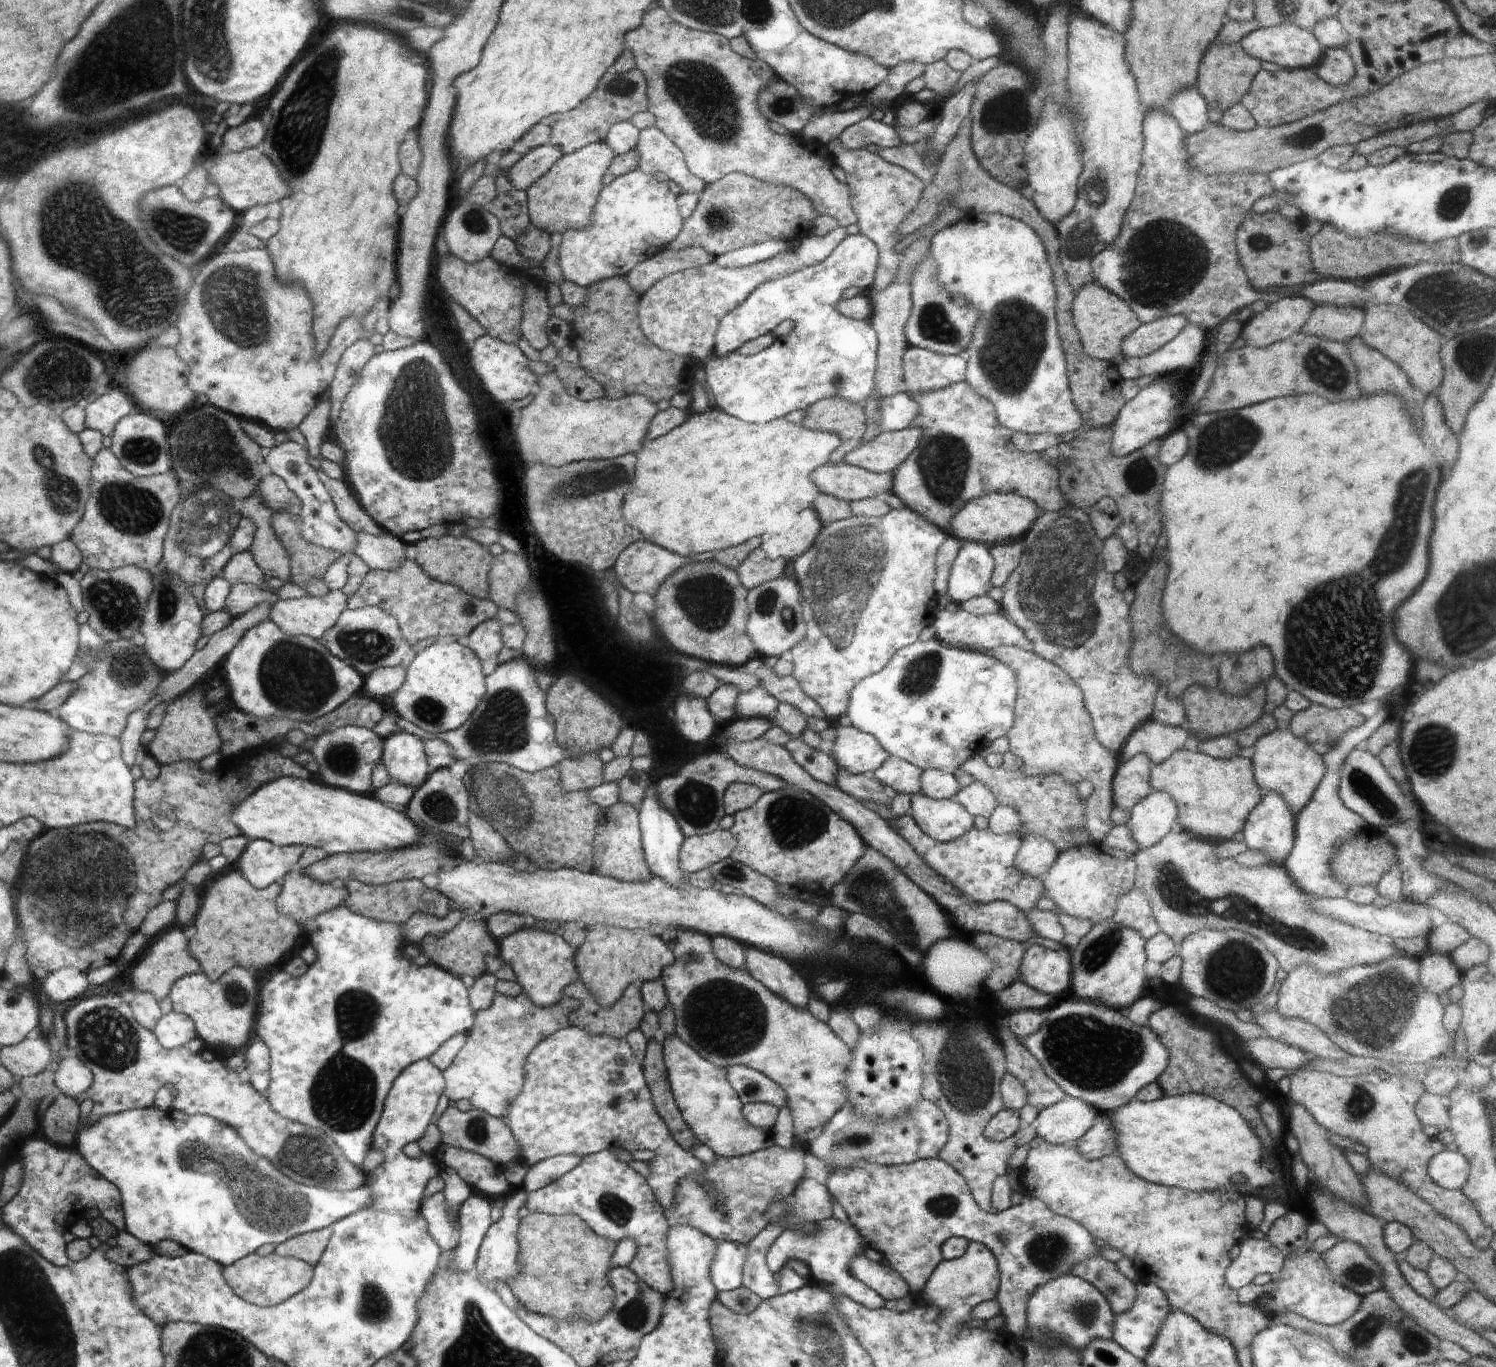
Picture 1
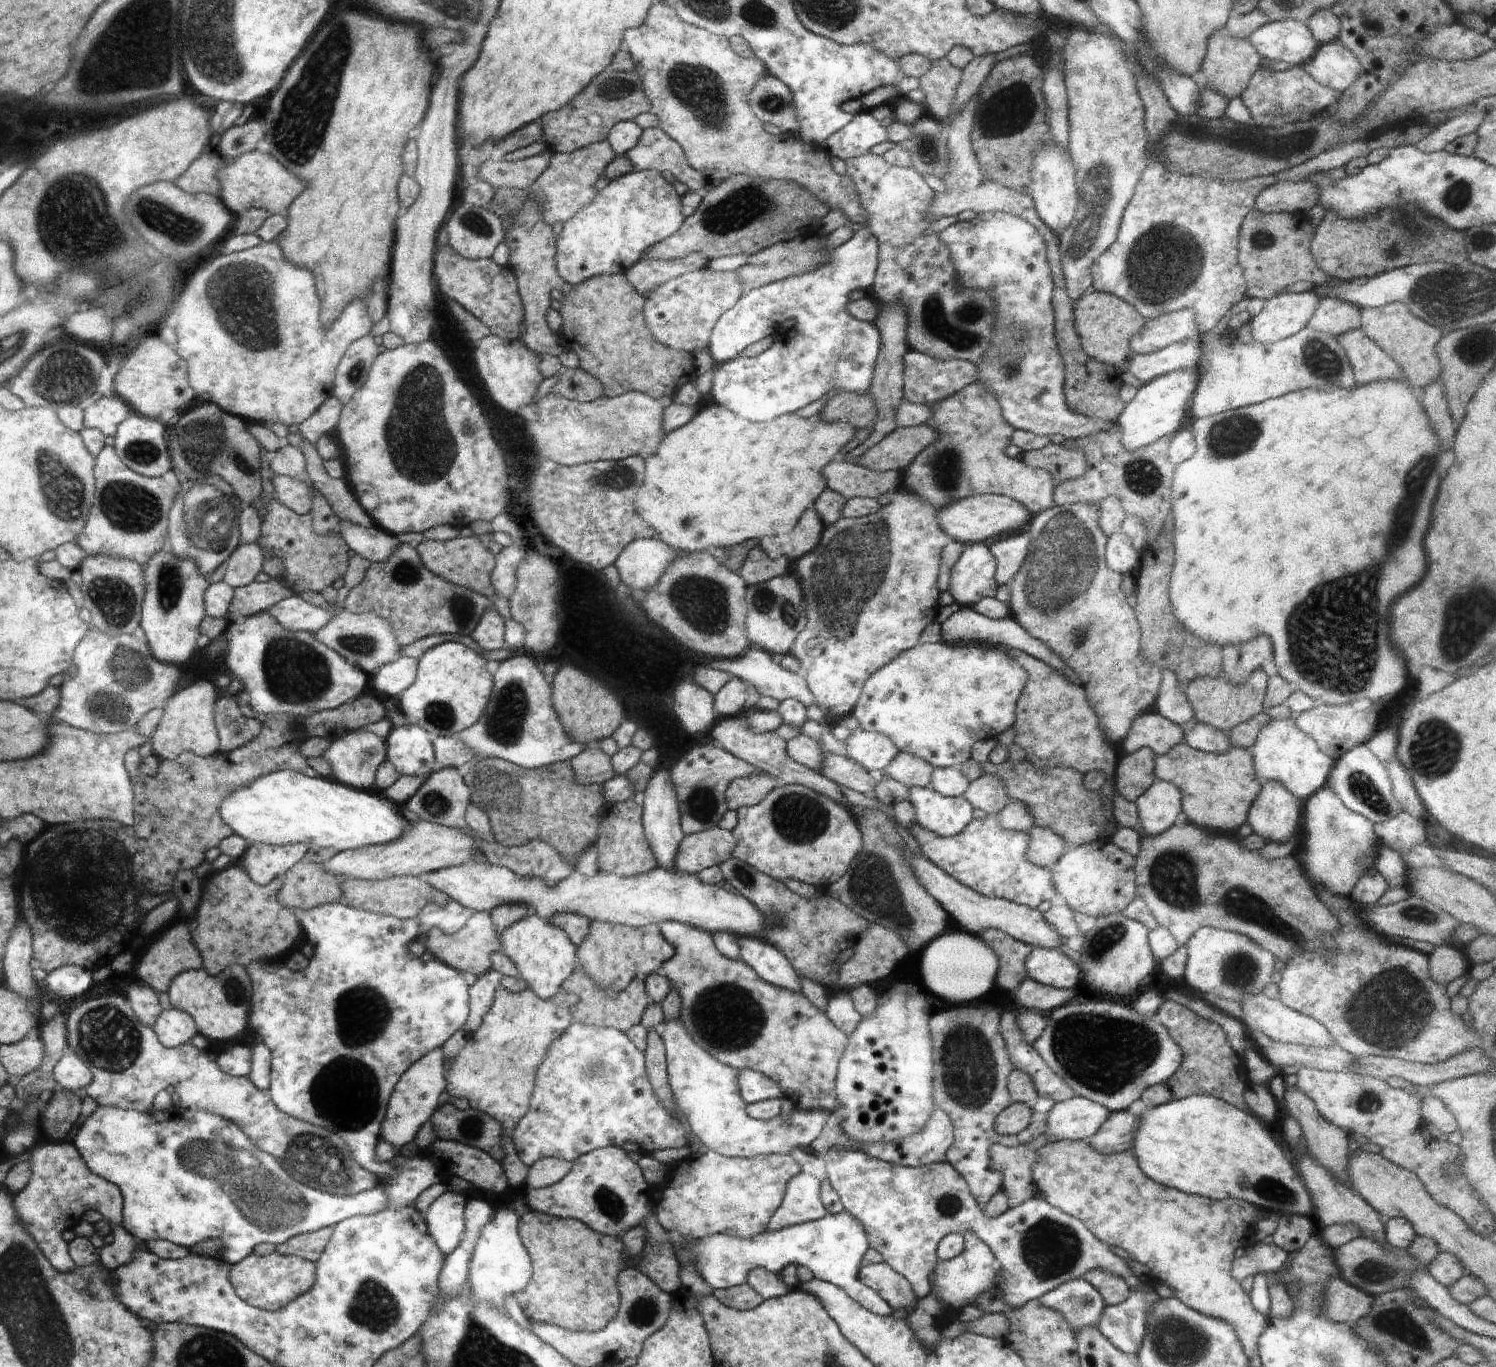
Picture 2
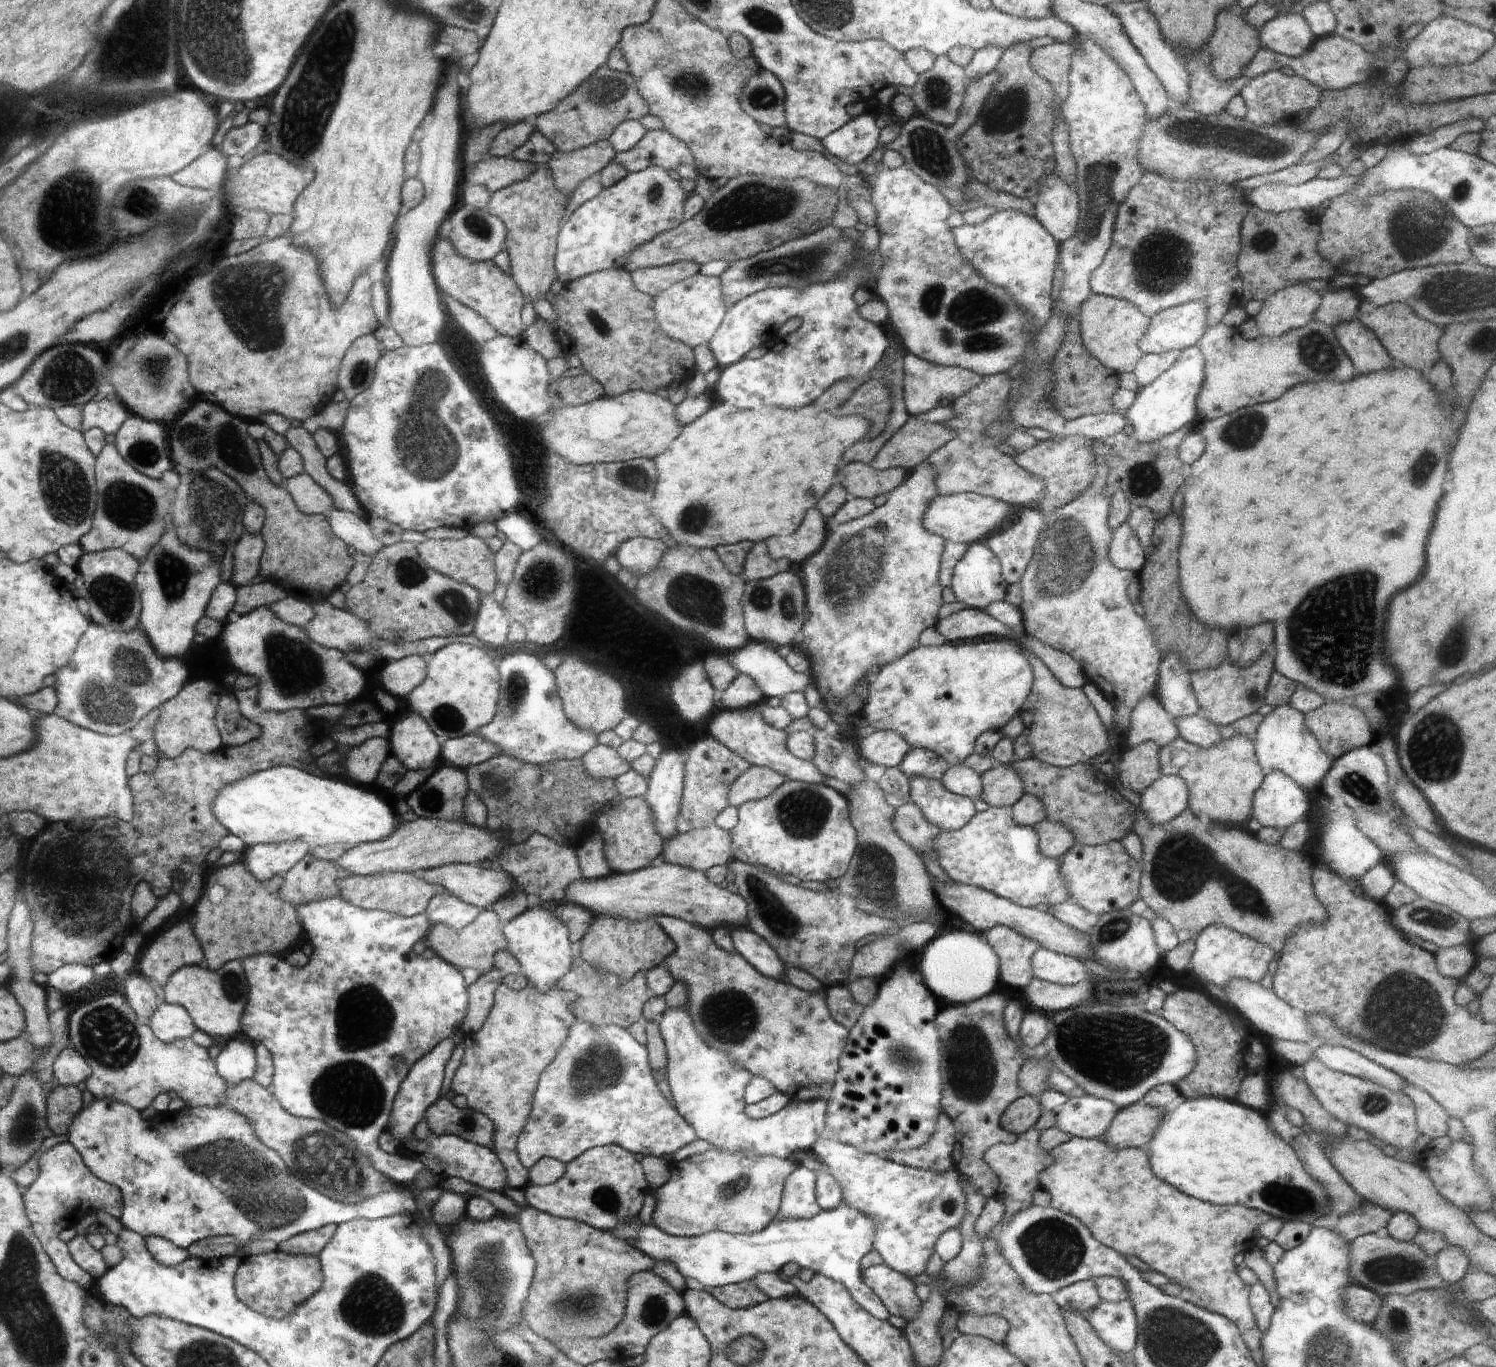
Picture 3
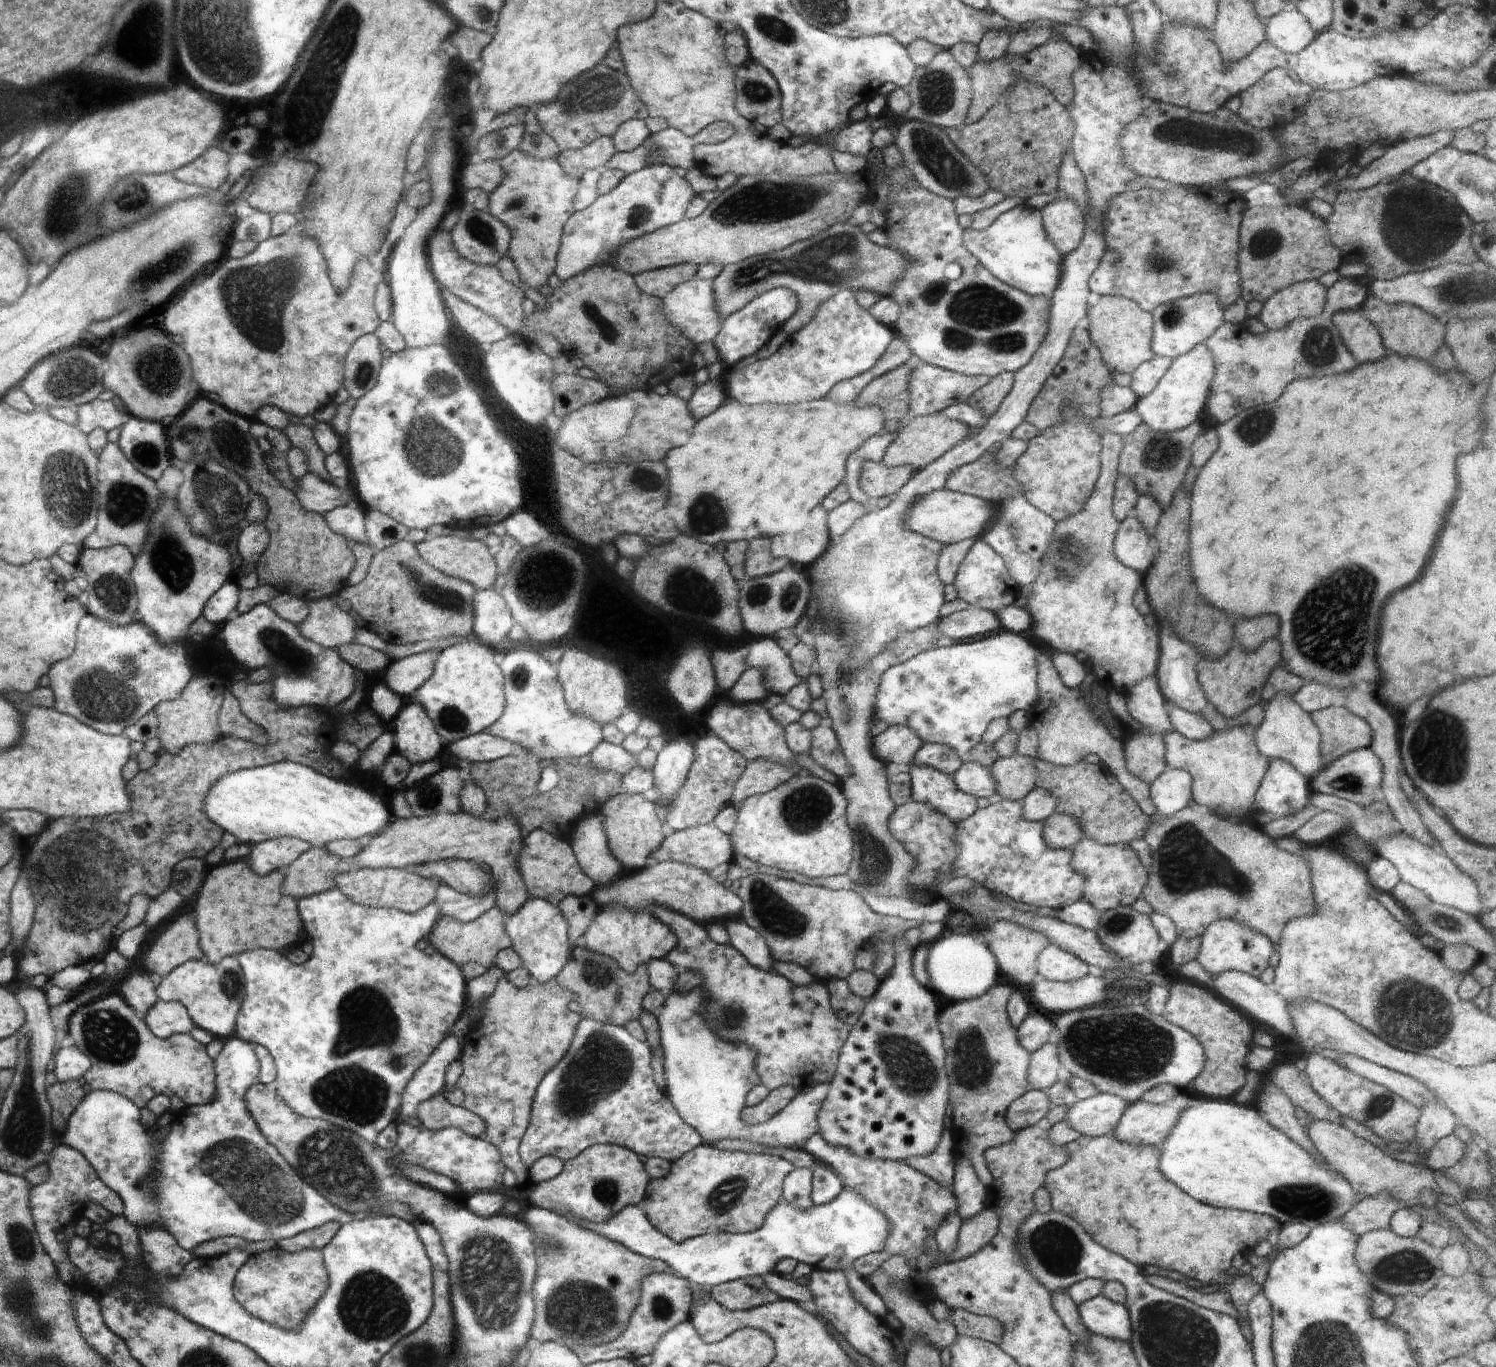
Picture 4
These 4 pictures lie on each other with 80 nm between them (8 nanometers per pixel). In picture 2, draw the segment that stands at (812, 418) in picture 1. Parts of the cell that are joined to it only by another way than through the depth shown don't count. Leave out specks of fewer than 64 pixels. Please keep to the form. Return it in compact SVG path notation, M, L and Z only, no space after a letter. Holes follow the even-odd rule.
M841 392L824 408L826 420L851 422L857 428L855 437L843 448L843 458L853 448L864 442L873 431L877 421L878 407L874 397L868 393Z

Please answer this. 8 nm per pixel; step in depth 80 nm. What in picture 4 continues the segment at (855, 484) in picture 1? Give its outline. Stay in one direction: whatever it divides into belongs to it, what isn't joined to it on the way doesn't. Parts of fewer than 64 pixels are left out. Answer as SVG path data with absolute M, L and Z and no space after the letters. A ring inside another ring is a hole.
M872 461L863 464L860 475L860 486L872 500L880 496L893 497L916 472L910 465L889 467Z

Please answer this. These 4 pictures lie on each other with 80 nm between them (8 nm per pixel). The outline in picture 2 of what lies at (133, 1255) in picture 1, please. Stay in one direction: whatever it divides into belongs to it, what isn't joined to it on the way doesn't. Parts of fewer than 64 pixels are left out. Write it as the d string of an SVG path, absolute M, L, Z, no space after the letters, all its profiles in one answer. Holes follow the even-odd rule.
M122 1225L111 1226L114 1239L100 1249L100 1264L108 1272L128 1262L137 1249L134 1237Z

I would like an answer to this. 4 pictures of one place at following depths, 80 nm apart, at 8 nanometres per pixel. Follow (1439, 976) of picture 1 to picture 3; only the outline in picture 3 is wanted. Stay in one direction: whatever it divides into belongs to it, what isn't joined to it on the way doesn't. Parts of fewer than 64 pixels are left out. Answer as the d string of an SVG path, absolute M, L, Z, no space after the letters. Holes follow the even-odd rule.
M1466 945L1440 948L1436 954L1438 972L1456 981L1464 978L1470 970L1476 968L1474 962L1478 962L1478 958L1474 956L1475 950L1473 948L1470 950L1470 948L1472 947Z

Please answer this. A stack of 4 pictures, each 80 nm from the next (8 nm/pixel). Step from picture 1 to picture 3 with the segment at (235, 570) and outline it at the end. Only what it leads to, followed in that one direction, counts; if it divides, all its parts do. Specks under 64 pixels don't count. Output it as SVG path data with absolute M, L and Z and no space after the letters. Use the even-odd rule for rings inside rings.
M246 533L232 548L232 575L229 582L236 587L250 583L259 574L260 561L265 551L265 540L259 533Z

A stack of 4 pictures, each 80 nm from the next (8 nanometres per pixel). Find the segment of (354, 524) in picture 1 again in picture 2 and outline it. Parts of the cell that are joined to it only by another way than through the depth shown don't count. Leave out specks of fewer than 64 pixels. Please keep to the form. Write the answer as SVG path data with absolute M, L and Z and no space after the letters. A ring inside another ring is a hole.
M300 432L289 433L285 442L298 447L305 455L305 469L309 482L330 503L340 520L348 519L363 527L374 525L369 514L361 504L358 504L358 500L346 486L346 482L343 479L332 478L326 472L325 463L318 454L316 446L307 441Z

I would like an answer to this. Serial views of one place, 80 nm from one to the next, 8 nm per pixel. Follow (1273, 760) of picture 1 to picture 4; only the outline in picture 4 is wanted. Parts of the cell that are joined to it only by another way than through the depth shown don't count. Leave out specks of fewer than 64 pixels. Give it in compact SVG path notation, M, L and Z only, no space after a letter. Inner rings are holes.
M1290 691L1275 694L1274 698L1265 704L1262 722L1255 730L1255 743L1258 750L1267 756L1270 762L1277 758L1286 759L1308 780L1324 767L1320 754L1320 731L1311 713L1306 712L1298 704L1295 695Z

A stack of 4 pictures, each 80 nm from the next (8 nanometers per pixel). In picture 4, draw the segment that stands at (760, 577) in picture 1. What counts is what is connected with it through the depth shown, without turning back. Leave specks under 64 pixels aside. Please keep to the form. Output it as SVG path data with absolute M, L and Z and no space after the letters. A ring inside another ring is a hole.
M758 538L758 540L750 542L750 548L746 552L745 564L746 576L751 579L782 570L788 564L788 558L774 558L770 554L770 540Z

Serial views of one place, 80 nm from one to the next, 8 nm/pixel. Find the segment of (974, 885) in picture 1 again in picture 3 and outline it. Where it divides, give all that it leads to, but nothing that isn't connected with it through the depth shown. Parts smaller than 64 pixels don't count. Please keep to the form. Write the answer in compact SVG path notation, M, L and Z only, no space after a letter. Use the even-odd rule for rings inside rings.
M990 806L976 814L958 830L942 831L937 836L937 854L939 866L956 883L980 886L984 890L1008 899L1021 907L1033 907L1036 904L1062 904L1071 900L1066 877L1063 877L1061 862L1056 857L1046 856L1039 847L1039 836L1032 825L1021 825L1015 821L1011 807Z

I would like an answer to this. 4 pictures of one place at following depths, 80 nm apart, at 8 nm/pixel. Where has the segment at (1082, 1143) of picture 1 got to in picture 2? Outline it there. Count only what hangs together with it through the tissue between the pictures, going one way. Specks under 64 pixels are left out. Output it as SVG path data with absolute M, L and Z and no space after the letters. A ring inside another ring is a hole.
M1133 1111L1111 1112L1099 1131L1088 1142L1104 1154L1124 1152L1135 1144L1141 1118Z

